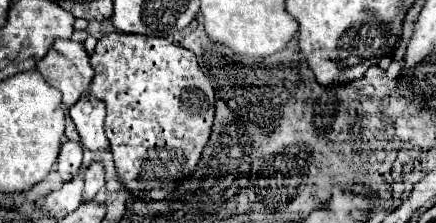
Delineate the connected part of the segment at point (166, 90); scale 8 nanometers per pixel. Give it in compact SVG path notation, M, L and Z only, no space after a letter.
M115 32L103 36L97 42L97 48L91 54L91 66L95 70L95 78L87 94L103 100L107 106L105 134L111 142L111 152L121 184L137 200L153 202L169 198L181 184L181 178L189 178L191 172L197 170L215 118L213 86L201 72L195 54L169 42L167 38L127 36Z

